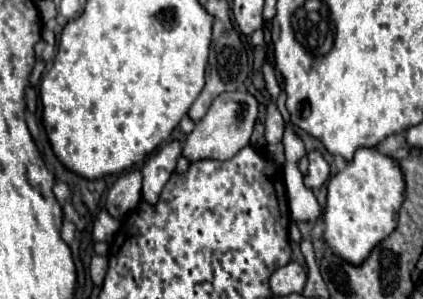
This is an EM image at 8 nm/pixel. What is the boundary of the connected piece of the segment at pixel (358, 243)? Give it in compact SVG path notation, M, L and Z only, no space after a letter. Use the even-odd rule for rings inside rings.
M359 148L347 168L335 174L327 184L325 232L323 240L349 264L361 264L365 256L393 232L397 226L397 212L403 202L405 180L391 156L379 154L373 148Z

